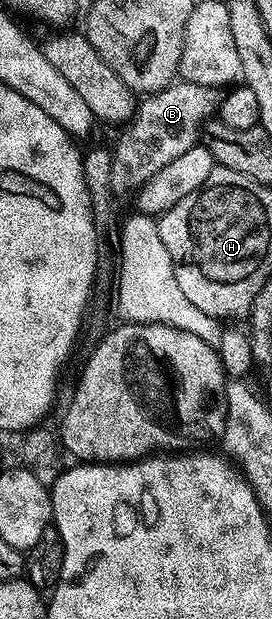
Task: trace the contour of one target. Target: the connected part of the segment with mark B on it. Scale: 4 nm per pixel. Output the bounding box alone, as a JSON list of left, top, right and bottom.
[111,80,219,195]

